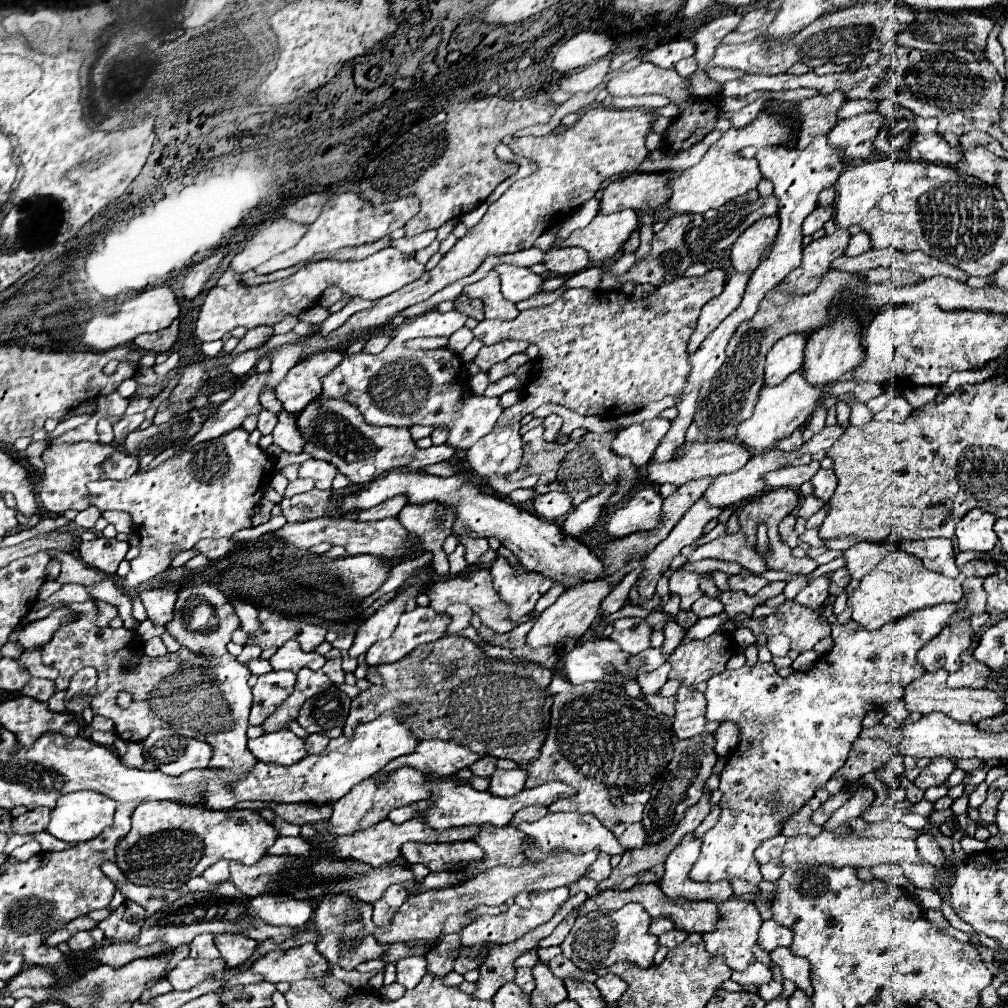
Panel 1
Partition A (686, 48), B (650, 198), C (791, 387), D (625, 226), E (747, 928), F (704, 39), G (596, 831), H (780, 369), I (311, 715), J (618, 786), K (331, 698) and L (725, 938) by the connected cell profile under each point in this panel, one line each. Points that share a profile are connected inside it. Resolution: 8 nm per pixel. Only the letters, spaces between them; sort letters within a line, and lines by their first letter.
A
B
C
D
E L
F
G
H
I K
J

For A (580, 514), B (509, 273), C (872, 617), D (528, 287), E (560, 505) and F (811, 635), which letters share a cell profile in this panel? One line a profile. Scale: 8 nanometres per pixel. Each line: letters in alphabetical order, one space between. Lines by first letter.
A
B D
C
E
F

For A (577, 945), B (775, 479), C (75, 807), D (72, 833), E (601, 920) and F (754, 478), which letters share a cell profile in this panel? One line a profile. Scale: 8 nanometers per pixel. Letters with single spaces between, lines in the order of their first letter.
A E
B
C D
F

